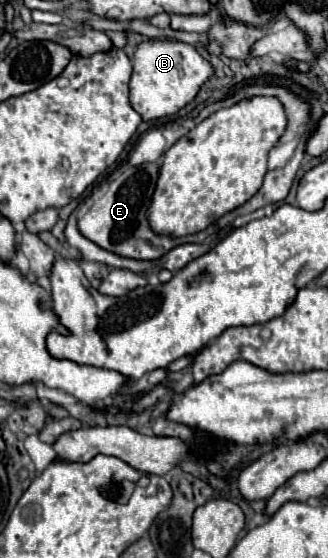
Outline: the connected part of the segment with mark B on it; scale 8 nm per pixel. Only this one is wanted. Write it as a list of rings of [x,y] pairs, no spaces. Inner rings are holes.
[[[145,40],[137,44],[132,63],[131,106],[145,122],[177,114],[183,106],[195,100],[201,86],[215,74],[211,62],[207,62],[191,44],[181,40]]]

